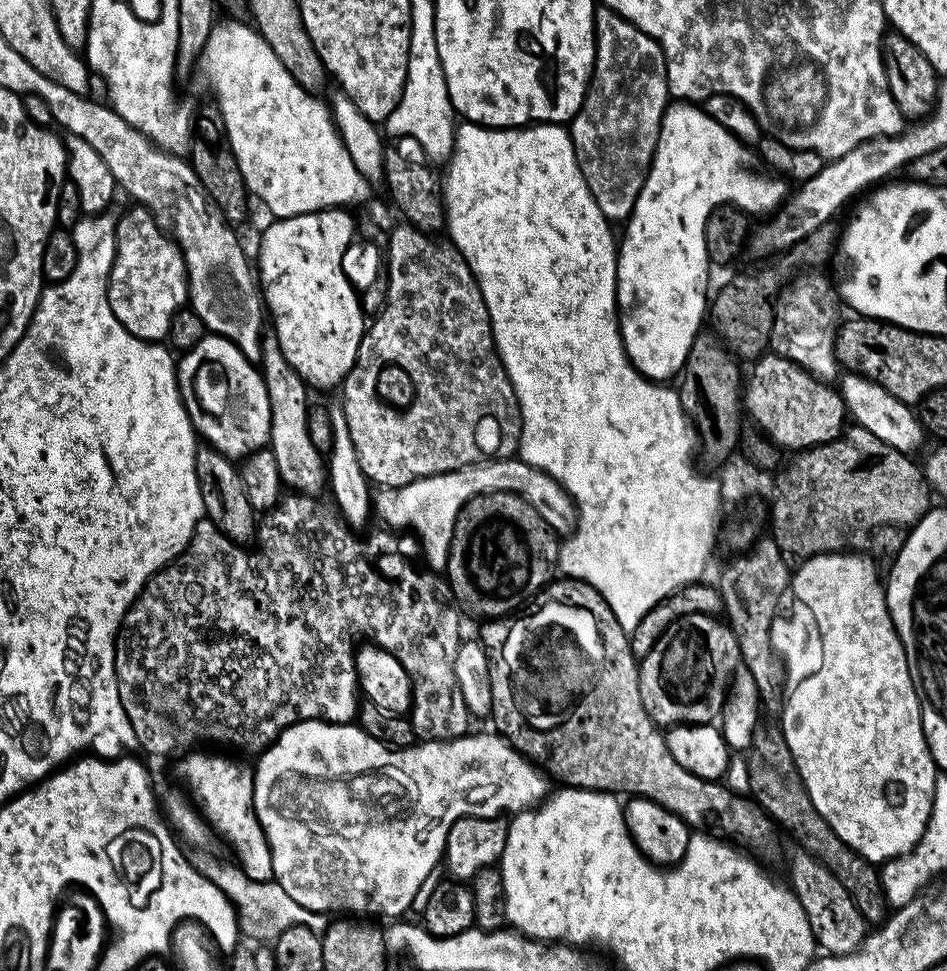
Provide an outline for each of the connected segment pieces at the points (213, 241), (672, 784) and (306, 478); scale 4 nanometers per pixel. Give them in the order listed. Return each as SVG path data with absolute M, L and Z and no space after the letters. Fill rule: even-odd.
M147 141L136 144L136 156L128 160L105 160L117 185L136 202L148 208L156 225L167 232L180 247L188 271L190 307L209 333L232 340L247 360L259 361L260 331L266 324L266 308L254 268L244 257L237 234L214 210L201 180L189 161L168 153Z
M600 602L600 603L599 603L599 604L600 604L600 605L598 605L598 606L597 606L597 608L596 608L596 620L584 620L584 616L583 616L583 614L582 614L582 613L580 613L580 612L575 612L575 610L574 610L574 609L572 609L572 608L571 608L571 606L570 606L570 605L568 605L568 604L544 604L544 605L542 605L542 606L541 606L541 608L540 608L540 609L538 609L538 610L537 610L537 612L536 612L536 613L534 613L534 614L533 614L533 616L532 616L532 620L512 620L512 621L510 621L510 622L509 622L509 624L507 624L507 622L506 622L506 621L508 621L508 620L507 620L507 619L504 619L504 618L492 618L492 619L489 619L489 620L488 620L488 621L487 621L487 623L485 623L485 624L488 624L488 623L489 623L489 624L488 624L488 625L486 625L486 626L485 626L485 628L484 628L484 638L483 638L483 637L482 637L482 644L483 644L483 646L484 646L484 648L485 648L485 649L486 649L486 651L487 651L487 656L488 656L488 659L489 659L489 661L490 661L490 663L489 663L489 666L488 666L488 671L487 671L487 673L488 673L488 679L489 679L489 680L490 680L490 681L491 681L491 686L492 686L492 696L493 696L493 702L492 702L492 713L491 713L491 715L490 715L490 716L491 716L491 719L492 719L492 720L494 720L494 719L496 719L496 724L497 724L497 726L498 726L498 727L500 727L500 728L497 728L497 729L498 729L498 732L499 732L499 735L501 735L501 736L503 736L503 737L504 737L504 739L505 739L505 740L507 740L507 741L508 741L508 743L509 743L509 744L511 744L511 745L512 745L512 747L513 747L513 748L515 748L515 749L516 749L516 751L517 751L517 752L520 752L520 753L521 753L521 754L522 754L522 755L524 755L524 756L527 756L527 757L528 757L528 759L529 759L529 760L531 760L531 761L533 761L533 762L535 762L535 763L536 763L536 764L537 764L537 765L539 765L539 767L540 767L540 768L541 768L541 769L543 769L543 771L544 771L544 772L545 772L545 773L547 773L547 775L548 775L548 776L549 776L549 777L551 777L551 779L552 779L552 780L553 780L553 781L555 781L555 780L554 780L554 779L556 779L556 780L561 780L561 782L562 782L562 783L561 783L561 785L564 785L564 786L567 786L567 787L570 787L570 788L579 788L579 789L581 789L581 790L591 790L591 791L592 791L592 792L593 792L593 793L596 793L596 794L599 794L599 792L629 792L629 794L628 794L628 796L629 796L629 797L632 797L632 798L633 798L633 797L644 797L644 798L645 798L645 799L647 799L647 800L652 800L652 801L653 801L653 802L654 802L654 803L656 803L656 804L659 804L659 805L660 805L660 806L661 806L661 807L663 807L663 808L664 808L664 809L666 809L666 811L668 811L668 812L672 812L672 813L673 813L673 814L674 814L674 815L676 815L676 816L679 816L679 817L680 817L680 819L681 819L681 820L683 820L683 821L684 821L684 823L686 823L686 824L687 824L687 825L688 825L688 826L691 826L691 827L692 827L692 828L693 828L693 829L695 829L695 827L696 827L696 828L713 828L713 830L714 830L714 831L716 831L716 832L721 832L721 834L722 834L722 835L724 835L724 836L740 836L740 840L741 840L741 842L742 842L742 843L744 843L744 844L749 844L749 846L750 846L750 847L752 847L752 848L753 848L753 850L754 850L754 851L756 851L756 852L768 852L768 851L770 851L770 850L771 850L771 848L772 848L772 847L774 847L774 846L775 846L775 844L776 844L776 832L777 832L777 833L778 833L778 828L777 828L777 825L776 825L776 824L775 824L775 823L774 823L774 821L773 821L773 819L772 819L772 817L771 817L771 816L769 816L769 815L768 815L768 813L767 813L767 812L765 812L765 811L764 811L764 809L763 809L763 808L761 808L761 807L760 807L760 805L759 805L759 804L757 804L757 803L756 803L756 801L755 801L755 800L753 800L753 799L751 799L751 798L749 798L749 797L748 797L748 796L747 796L747 795L744 795L744 796L745 796L745 797L744 797L744 796L739 796L739 794L738 794L738 793L736 793L736 792L731 792L731 790L730 790L730 789L728 789L728 788L727 788L727 786L726 786L726 785L724 785L724 782L717 782L717 781L715 781L715 780L704 780L704 779L702 779L702 778L701 778L701 777L700 777L700 776L695 776L695 774L694 774L694 773L693 773L693 772L687 772L687 771L686 771L686 769L685 769L685 768L684 768L684 767L683 767L683 766L681 766L681 764L679 764L679 763L678 763L678 761L676 761L676 759L675 759L675 758L674 758L674 754L670 754L670 750L669 750L669 749L668 749L668 741L667 741L667 739L666 739L666 736L665 736L665 733L664 733L664 732L663 732L663 731L661 731L661 729L660 729L660 728L659 728L659 727L658 727L658 726L657 726L657 725L656 725L656 723L655 723L655 722L653 722L653 720L651 720L651 719L650 719L650 717L649 717L649 716L648 716L648 715L647 715L647 714L646 714L646 710L645 710L645 709L644 709L644 707L643 707L643 706L642 706L642 694L641 694L641 693L640 693L640 666L639 666L639 663L638 663L638 656L635 656L635 654L634 654L634 653L632 653L632 648L631 648L631 646L630 646L630 645L628 645L628 640L630 640L630 636L629 636L629 633L627 633L627 632L624 632L624 630L623 630L623 628L622 628L622 626L620 626L620 625L619 625L619 624L618 624L618 622L617 622L617 621L616 621L616 620L615 620L615 614L614 614L614 613L613 613L613 612L612 612L612 611L611 611L611 609L610 609L610 608L609 608L609 607L608 607L608 605L607 605L607 604L606 604L606 603L604 603L604 602ZM548 631L552 631L552 632L557 632L557 634L558 634L558 635L560 635L560 636L564 636L564 635L568 635L568 640L564 640L564 641L562 641L562 642L561 642L561 644L560 644L560 648L561 648L561 652L552 652L552 644L551 644L551 642L550 642L550 641L548 641L548 640L544 640L544 641L542 641L542 642L541 642L541 644L540 644L540 636L544 636L544 635L546 635L546 634L547 634L547 632L548 632ZM551 708L557 708L557 710L558 710L558 711L560 711L560 712L564 712L564 711L568 711L568 712L564 712L564 713L562 713L562 714L561 714L561 716L559 716L559 714L558 714L558 713L556 713L556 712L552 712L552 713L550 713L550 714L549 714L549 716L548 716L548 711L550 711L550 710L551 710ZM547 716L548 716L548 720L549 720L549 721L548 721L548 720L547 720Z
M279 350L263 353L262 375L268 390L268 400L271 402L270 451L274 453L275 461L278 462L280 479L297 493L316 496L323 486L325 489L326 466L322 453L309 438L307 387Z

